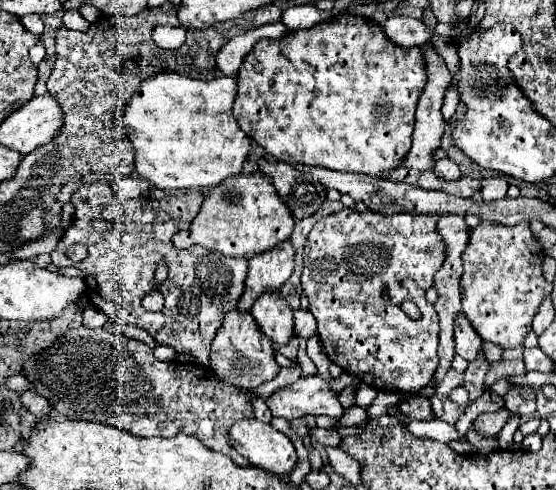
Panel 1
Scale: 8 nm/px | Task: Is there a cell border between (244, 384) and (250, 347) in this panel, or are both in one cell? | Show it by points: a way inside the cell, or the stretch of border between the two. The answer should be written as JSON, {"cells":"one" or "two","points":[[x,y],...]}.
{"cells":"one","points":[[250,365]]}

